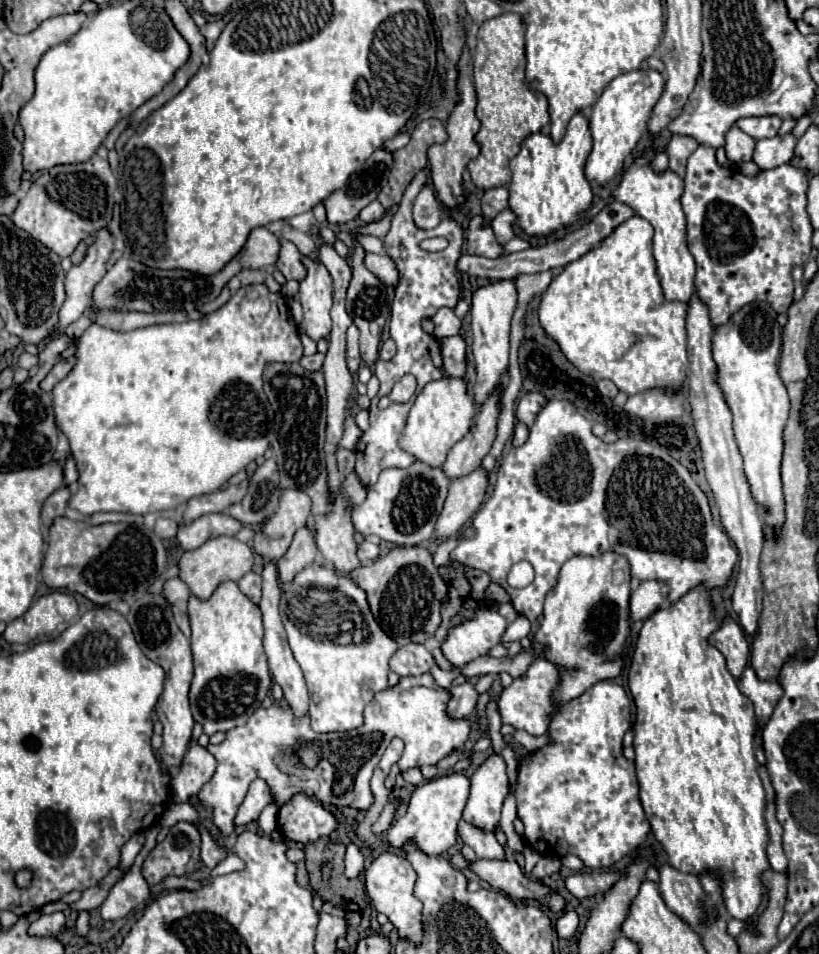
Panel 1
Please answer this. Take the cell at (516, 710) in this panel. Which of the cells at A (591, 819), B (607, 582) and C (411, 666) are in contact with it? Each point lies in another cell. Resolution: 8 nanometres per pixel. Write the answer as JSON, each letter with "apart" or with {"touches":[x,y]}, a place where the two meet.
{"A":{"touches":[551,719]},"B":{"touches":[556,690]},"C":"apart"}

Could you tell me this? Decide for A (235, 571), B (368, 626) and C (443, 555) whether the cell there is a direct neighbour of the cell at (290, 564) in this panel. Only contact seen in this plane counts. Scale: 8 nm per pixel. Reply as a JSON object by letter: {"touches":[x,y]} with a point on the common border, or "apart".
{"A":"apart","B":{"touches":[299,571]},"C":"apart"}

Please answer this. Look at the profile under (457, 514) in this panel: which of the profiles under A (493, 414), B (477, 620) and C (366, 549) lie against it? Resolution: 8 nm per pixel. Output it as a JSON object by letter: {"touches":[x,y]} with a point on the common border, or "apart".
{"A":{"touches":[465,474]},"B":"apart","C":"apart"}

